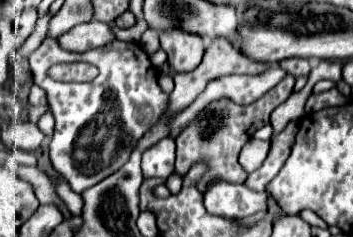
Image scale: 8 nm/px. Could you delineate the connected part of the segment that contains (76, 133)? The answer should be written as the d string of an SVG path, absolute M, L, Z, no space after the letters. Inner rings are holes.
M45 39L29 55L29 69L33 71L35 83L47 93L47 101L59 103L59 109L51 107L55 115L55 135L49 143L49 157L55 171L75 193L83 193L115 173L131 155L135 141L139 141L167 109L169 97L159 89L157 69L139 43L113 41L99 49L73 53L65 51L57 41ZM61 61L87 61L99 69L99 75L91 83L59 83L49 79L47 69Z

